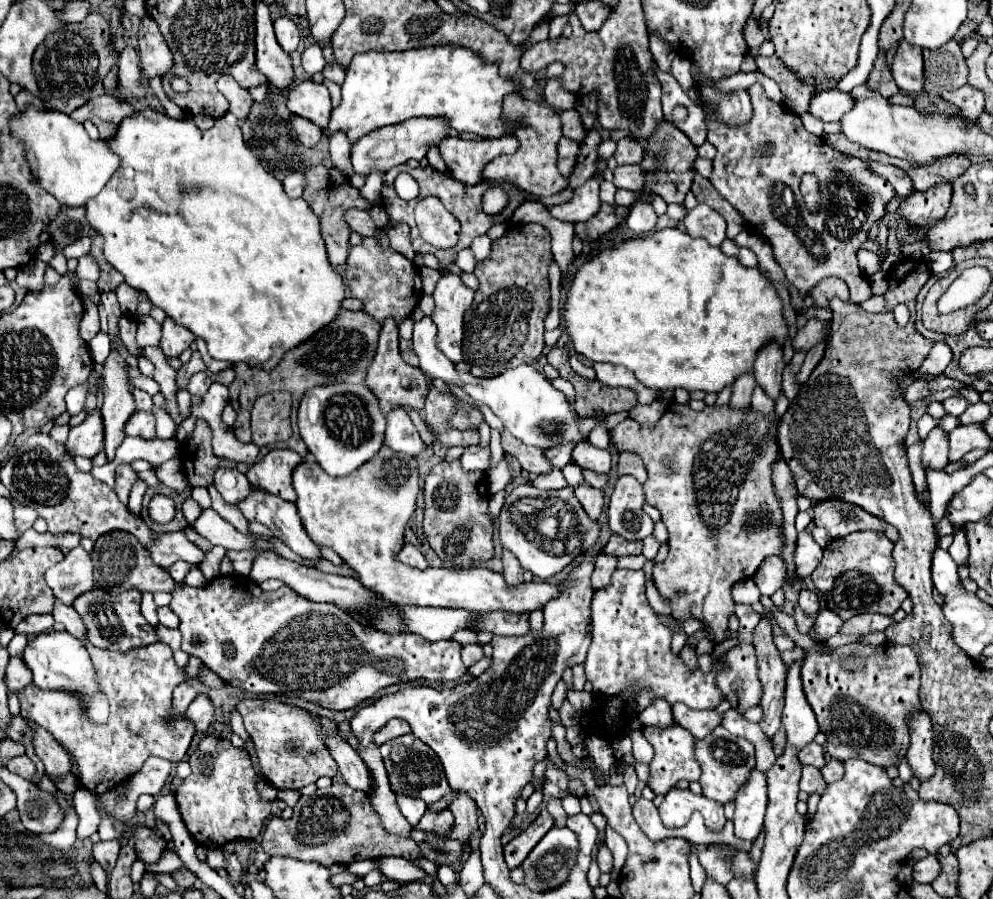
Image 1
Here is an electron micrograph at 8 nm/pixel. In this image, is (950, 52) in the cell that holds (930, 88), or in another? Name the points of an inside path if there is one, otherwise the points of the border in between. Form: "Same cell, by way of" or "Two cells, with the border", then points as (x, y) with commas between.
Same cell, by way of (940, 70)

